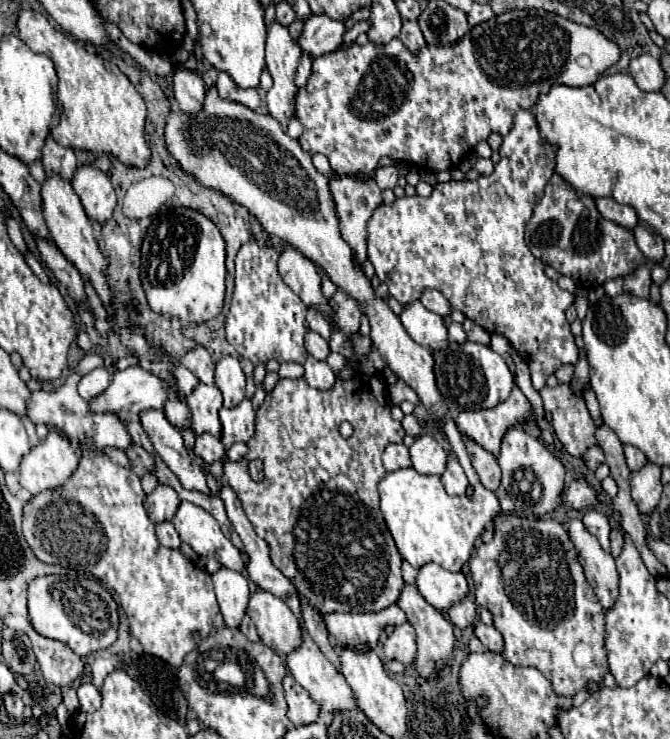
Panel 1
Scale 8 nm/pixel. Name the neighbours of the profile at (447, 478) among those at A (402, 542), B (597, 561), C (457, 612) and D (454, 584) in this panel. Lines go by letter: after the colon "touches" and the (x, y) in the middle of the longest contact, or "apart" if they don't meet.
A: touches (447, 491)
B: apart
C: apart
D: apart

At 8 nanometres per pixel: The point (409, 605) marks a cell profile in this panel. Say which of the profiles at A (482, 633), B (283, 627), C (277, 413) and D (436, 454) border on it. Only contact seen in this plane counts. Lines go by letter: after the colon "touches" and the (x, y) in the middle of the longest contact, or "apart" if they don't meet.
A: apart
B: apart
C: touches (400, 592)
D: apart

